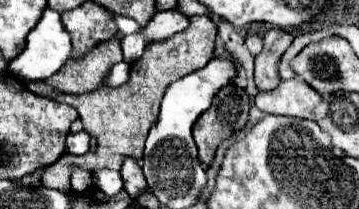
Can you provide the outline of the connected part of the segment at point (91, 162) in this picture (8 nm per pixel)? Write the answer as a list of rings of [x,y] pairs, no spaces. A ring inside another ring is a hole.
[[[192,17],[188,29],[176,33],[174,37],[160,41],[160,43],[150,43],[142,57],[132,63],[130,69],[130,79],[126,85],[120,85],[116,89],[110,87],[98,87],[90,93],[82,95],[72,95],[72,93],[62,93],[58,89],[52,89],[44,81],[34,81],[26,83],[26,89],[30,93],[36,93],[38,97],[48,97],[58,103],[72,105],[78,115],[82,115],[84,129],[90,133],[94,139],[94,149],[88,151],[84,157],[74,157],[70,153],[64,153],[52,167],[48,167],[42,175],[42,185],[48,189],[58,189],[58,191],[70,191],[70,175],[72,175],[72,165],[78,165],[86,171],[96,171],[96,169],[114,169],[120,171],[122,163],[126,157],[134,157],[136,161],[142,157],[144,151],[144,141],[146,135],[152,127],[152,123],[158,117],[158,107],[160,99],[166,91],[166,87],[180,77],[202,69],[212,57],[214,57],[214,39],[216,39],[216,25],[212,23],[210,17]]]

